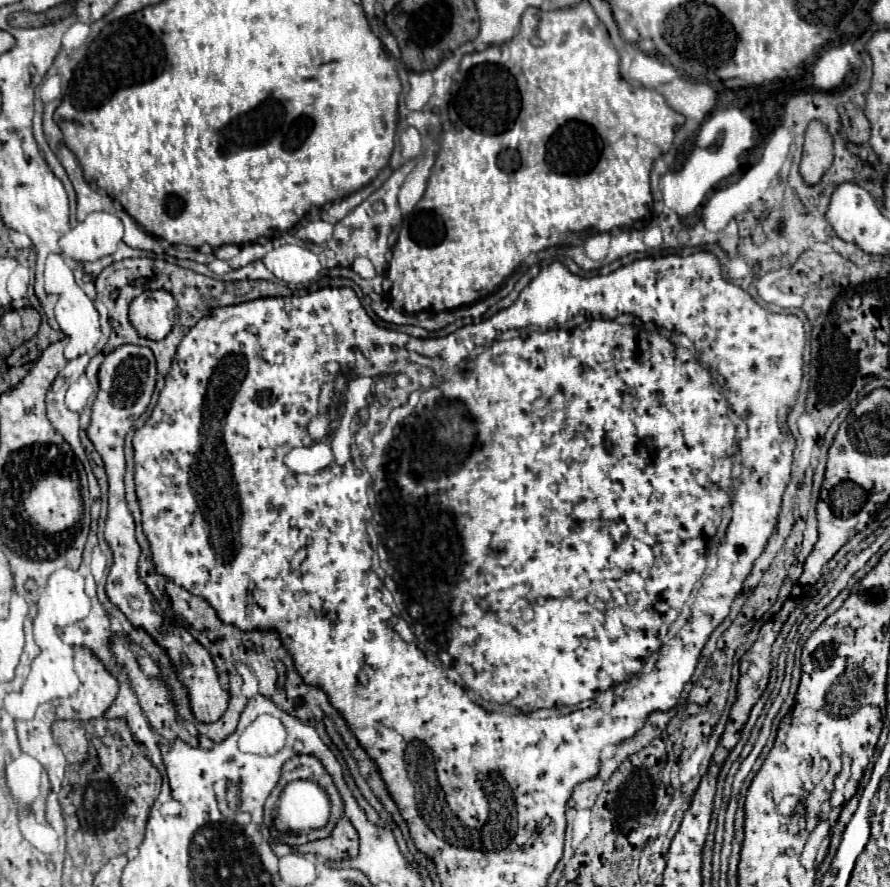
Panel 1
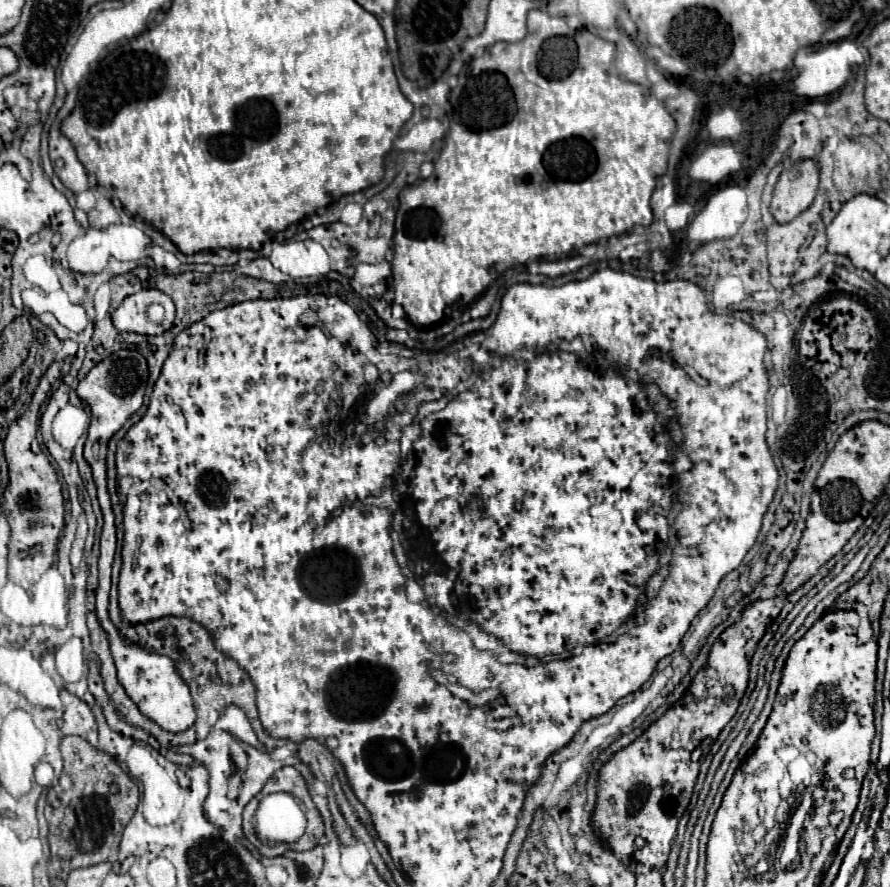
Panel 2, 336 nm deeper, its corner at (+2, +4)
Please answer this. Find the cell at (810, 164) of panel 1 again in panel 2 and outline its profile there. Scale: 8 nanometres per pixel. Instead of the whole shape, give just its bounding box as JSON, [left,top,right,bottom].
[770,159,820,223]

